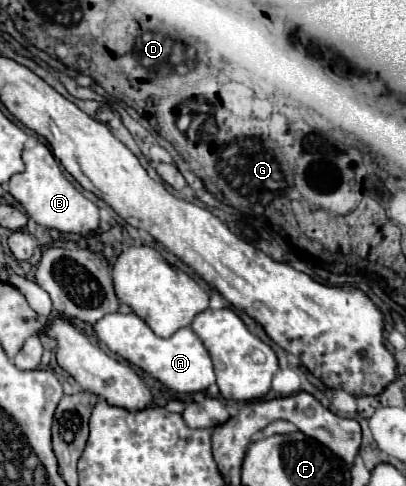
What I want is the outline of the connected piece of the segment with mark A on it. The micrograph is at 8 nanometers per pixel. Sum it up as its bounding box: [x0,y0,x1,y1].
[93,313,215,393]

